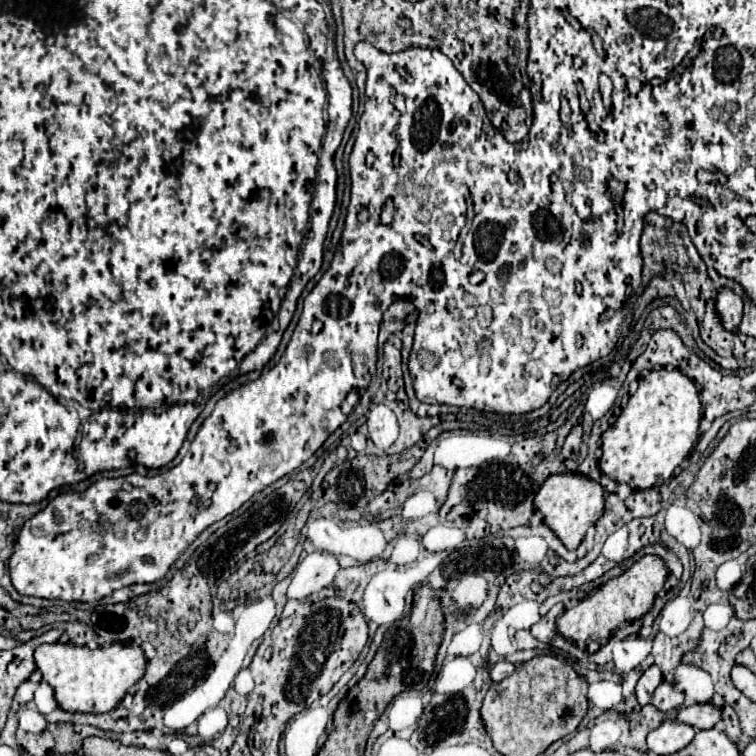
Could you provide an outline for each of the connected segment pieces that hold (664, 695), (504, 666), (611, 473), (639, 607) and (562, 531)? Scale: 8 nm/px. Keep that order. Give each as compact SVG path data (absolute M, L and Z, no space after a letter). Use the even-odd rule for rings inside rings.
M661 682L653 694L653 700L651 704L661 710L661 712L671 712L671 710L677 710L683 706L683 700L685 700L685 694L683 692L677 692L673 688L673 684L669 682Z
M503 660L503 662L499 662L499 664L495 664L495 666L491 668L491 680L493 680L493 682L501 682L501 680L509 678L509 676L513 674L513 670L515 670L515 666L513 666L511 662Z
M653 370L639 380L639 388L635 394L629 396L625 408L621 410L619 418L611 428L607 428L601 436L601 450L603 456L599 460L601 472L607 474L615 482L627 482L635 490L653 488L659 480L673 476L673 470L687 458L691 448L695 448L699 438L699 422L701 422L701 400L699 392L691 378L687 378L679 370Z
M643 556L631 568L627 568L621 576L607 580L603 586L599 586L591 596L581 600L577 606L565 610L557 618L557 632L563 638L569 638L571 642L577 642L577 644L588 644L593 638L595 640L609 638L611 632L621 622L639 620L643 614L651 610L653 600L657 592L663 588L667 576L669 576L669 570L659 556Z
M553 474L543 482L533 502L535 508L543 514L545 524L559 536L567 550L575 550L583 542L587 528L593 526L603 514L605 488L599 482L581 474Z

